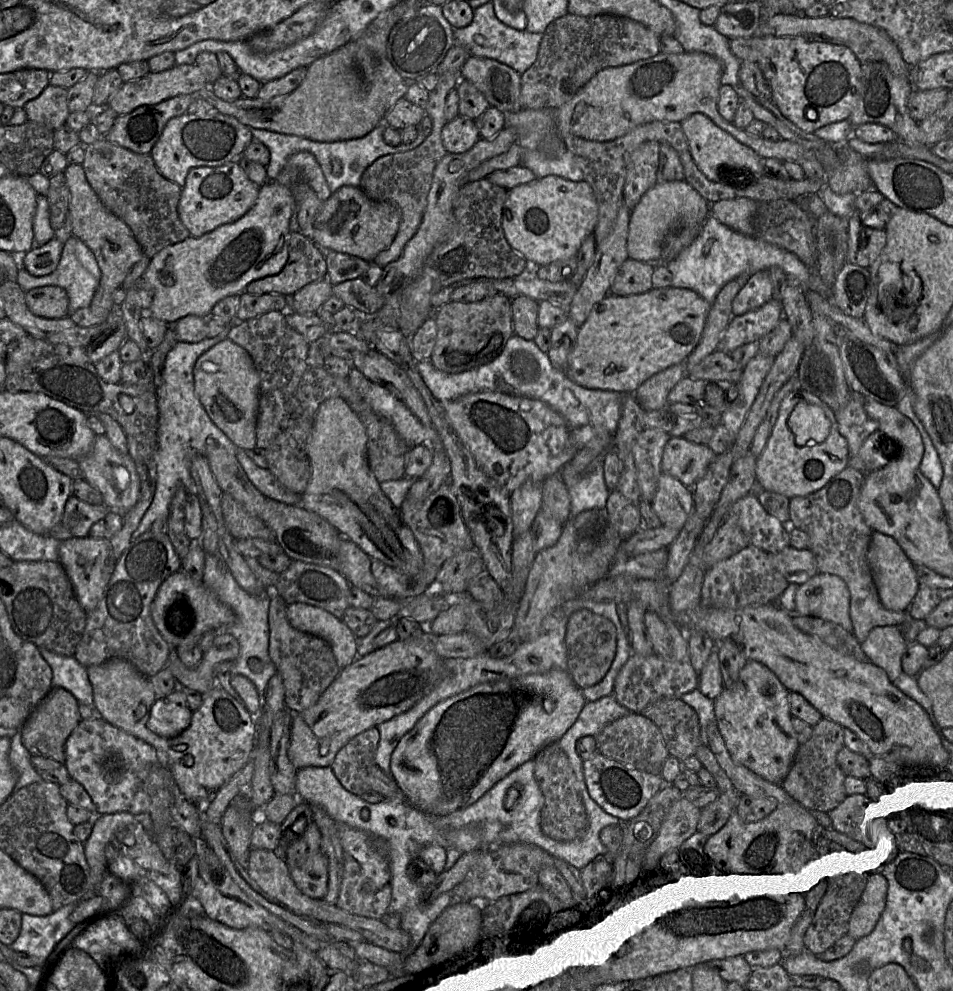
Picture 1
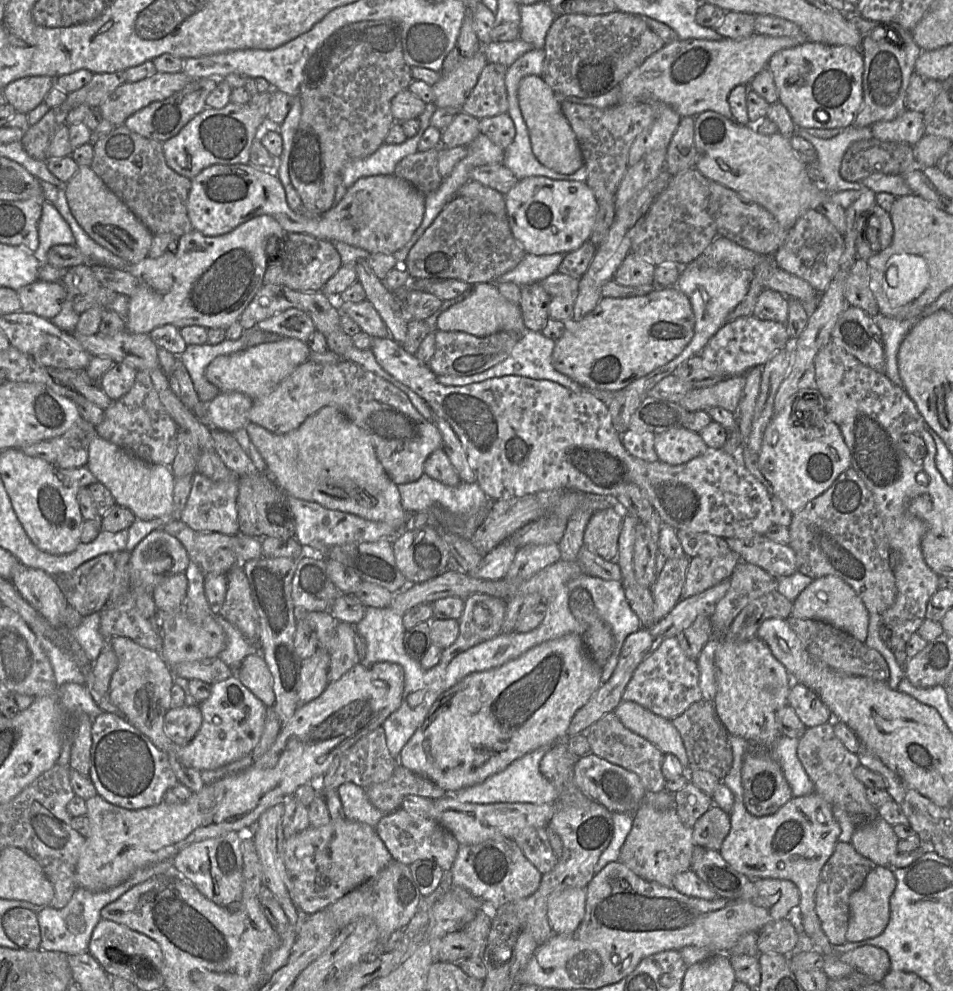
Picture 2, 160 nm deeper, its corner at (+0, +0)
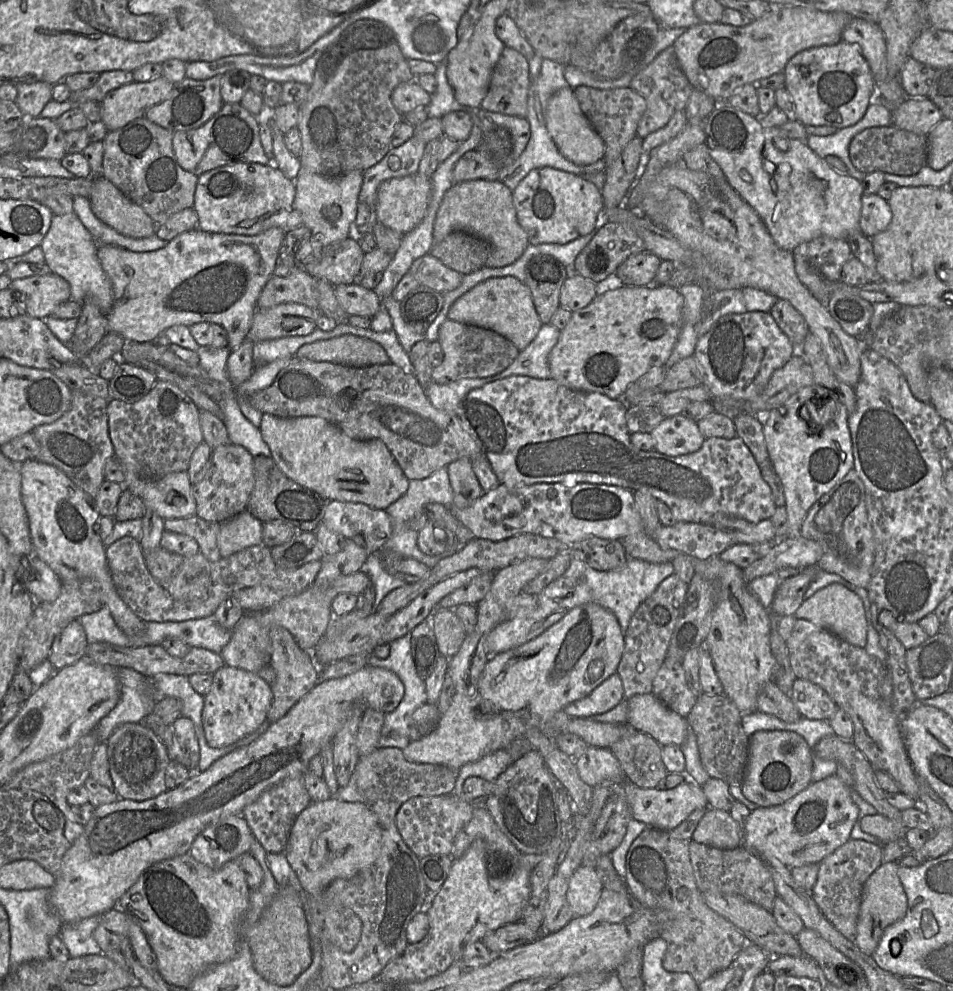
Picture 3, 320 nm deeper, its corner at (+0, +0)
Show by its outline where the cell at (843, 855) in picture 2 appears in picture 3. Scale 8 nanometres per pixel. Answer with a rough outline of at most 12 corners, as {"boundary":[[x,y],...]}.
{"boundary":[[850,839],[819,863],[811,896],[846,939],[882,847]]}

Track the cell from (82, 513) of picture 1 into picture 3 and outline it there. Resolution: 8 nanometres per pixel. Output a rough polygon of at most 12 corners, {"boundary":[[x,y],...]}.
{"boundary":[[71,391],[36,460],[95,499],[115,457],[108,400]]}

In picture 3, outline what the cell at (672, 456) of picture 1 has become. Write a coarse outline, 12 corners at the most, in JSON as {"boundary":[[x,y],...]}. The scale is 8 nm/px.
{"boundary":[[682,413],[665,417],[650,434],[654,450],[693,453],[705,439]]}

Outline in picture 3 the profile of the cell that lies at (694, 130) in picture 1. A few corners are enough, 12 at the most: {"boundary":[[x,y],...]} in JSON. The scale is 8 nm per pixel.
{"boundary":[[719,103],[705,143],[778,247],[860,230],[862,181]]}

